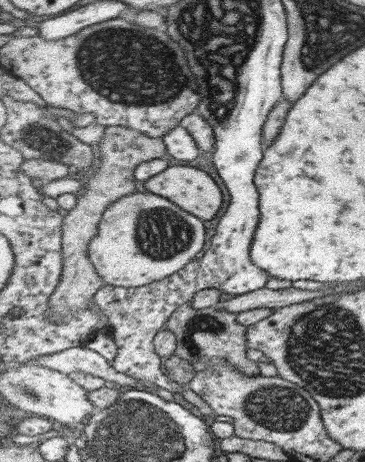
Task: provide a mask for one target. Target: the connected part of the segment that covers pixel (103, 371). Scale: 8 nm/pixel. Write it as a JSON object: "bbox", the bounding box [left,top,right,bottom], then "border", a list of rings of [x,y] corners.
{"bbox":[31,346,141,389],"border":[[[84,346],[69,348],[49,356],[38,356],[31,363],[47,366],[49,369],[66,373],[69,376],[77,372],[91,374],[97,378],[103,378],[108,383],[130,386],[131,389],[141,382],[139,379],[117,371],[112,361]]]}

